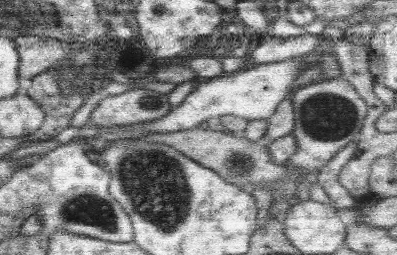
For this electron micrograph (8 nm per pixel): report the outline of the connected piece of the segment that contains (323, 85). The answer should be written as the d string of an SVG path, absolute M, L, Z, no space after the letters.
M343 76L331 78L328 80L320 79L296 88L291 96L293 113L294 113L294 129L291 133L296 137L296 145L298 150L285 162L291 168L297 168L303 174L309 172L317 172L332 157L336 156L342 148L348 143L356 141L363 129L363 122L367 117L368 105L365 100L353 89L353 86Z

